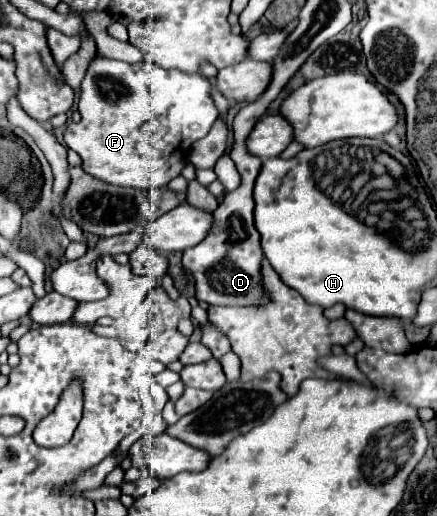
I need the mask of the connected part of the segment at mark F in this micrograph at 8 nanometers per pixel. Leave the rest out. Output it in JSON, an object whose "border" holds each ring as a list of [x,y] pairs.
{"border":[[[97,56],[89,64],[87,74],[81,82],[81,120],[67,124],[65,142],[71,150],[75,150],[81,156],[81,168],[99,180],[139,190],[167,186],[171,178],[181,174],[185,158],[181,148],[189,148],[195,140],[203,138],[211,130],[213,122],[219,118],[209,90],[211,82],[199,74],[165,70],[153,64],[151,60],[145,60],[143,64],[127,64],[121,60]]]}

